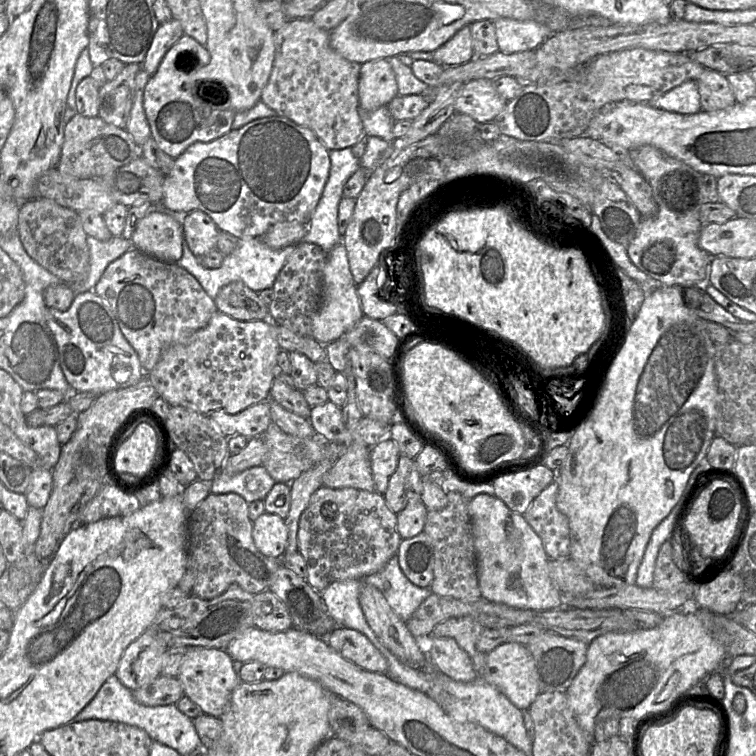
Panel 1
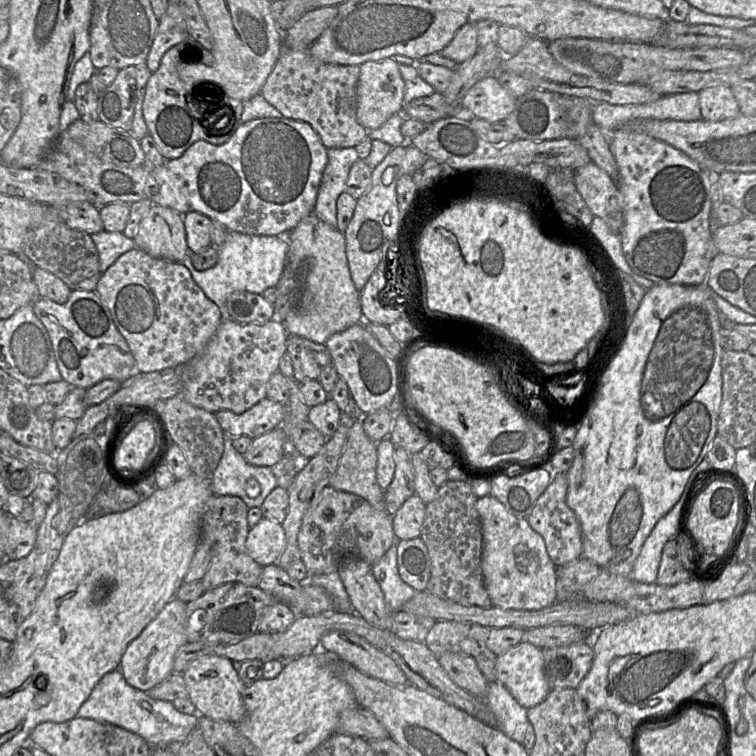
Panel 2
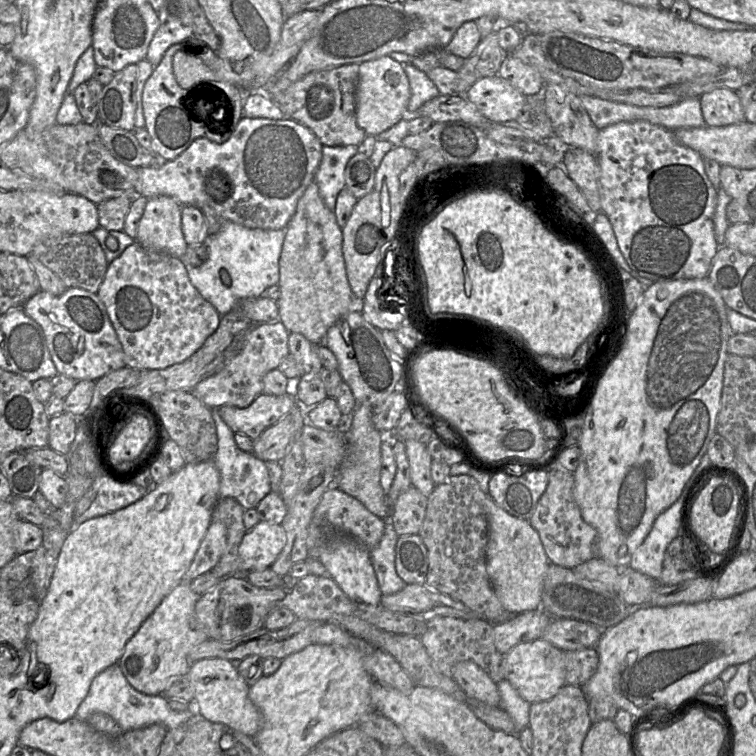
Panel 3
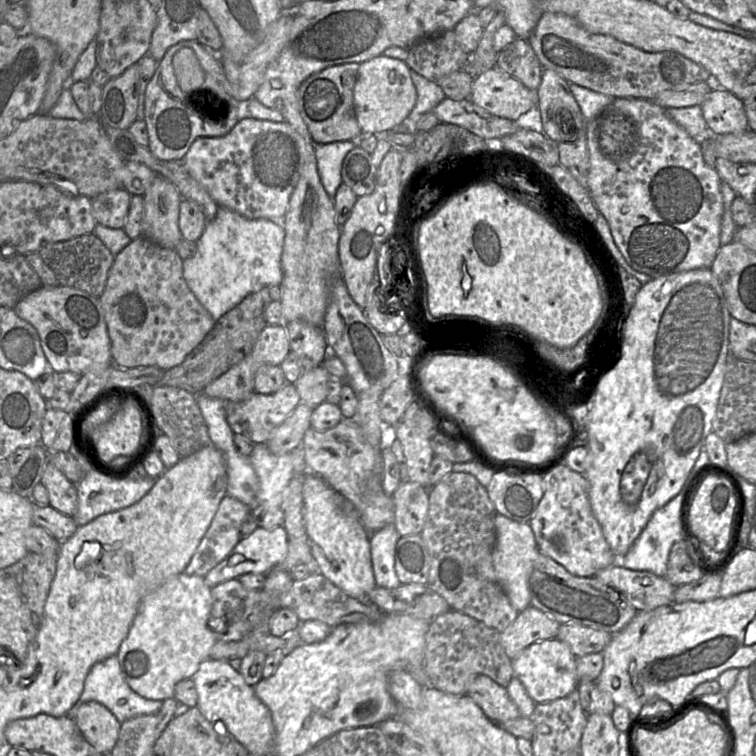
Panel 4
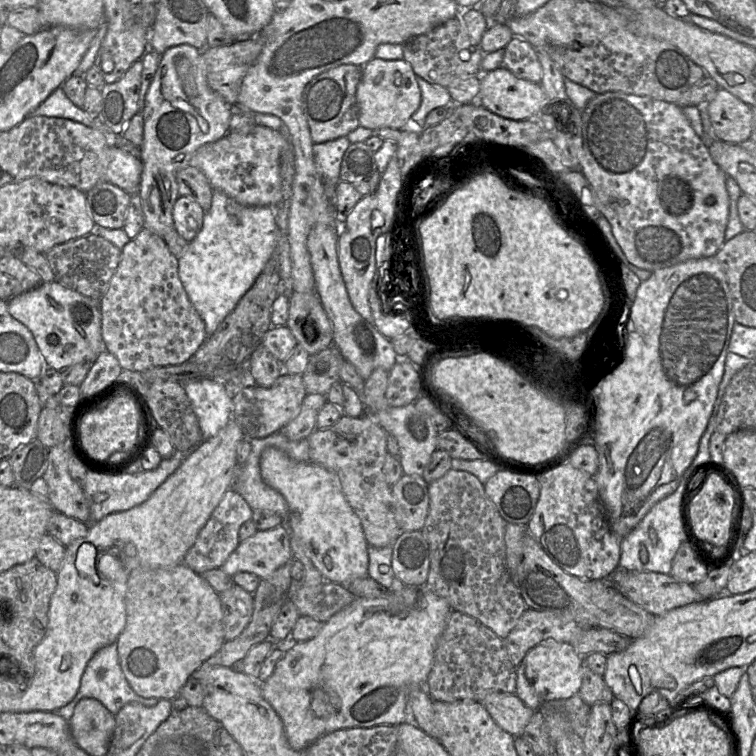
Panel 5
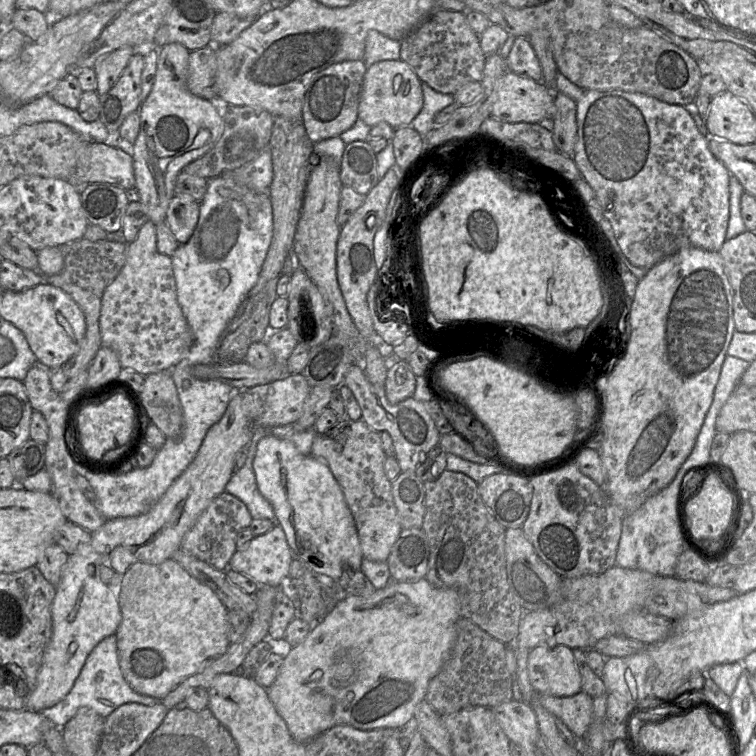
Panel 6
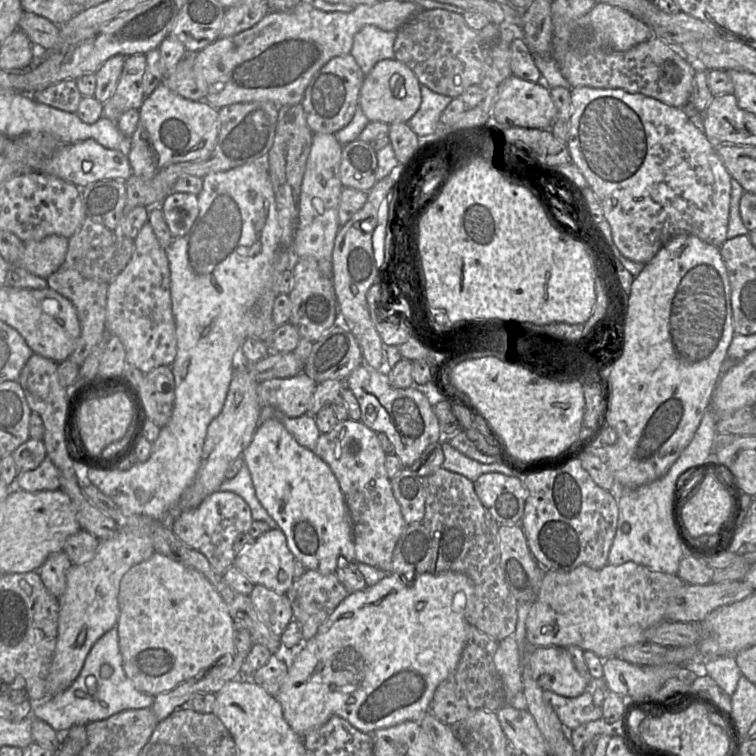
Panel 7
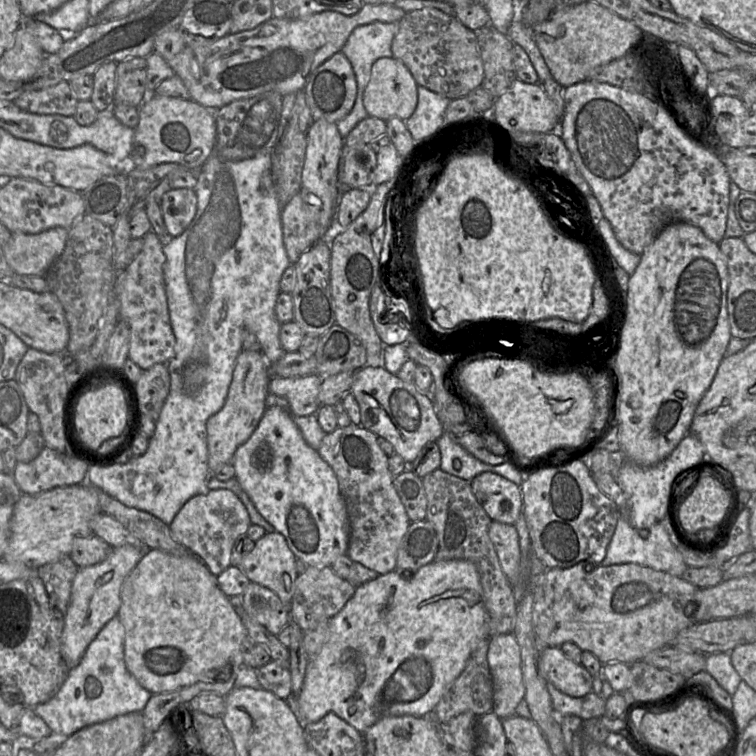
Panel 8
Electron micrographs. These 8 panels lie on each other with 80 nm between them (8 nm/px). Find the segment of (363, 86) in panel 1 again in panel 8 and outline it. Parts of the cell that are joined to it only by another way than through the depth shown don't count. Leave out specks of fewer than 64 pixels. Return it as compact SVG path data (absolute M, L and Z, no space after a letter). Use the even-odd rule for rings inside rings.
M394 57L377 59L371 69L369 82L364 90L363 105L367 114L387 121L391 118L407 120L417 105L418 84L406 65Z

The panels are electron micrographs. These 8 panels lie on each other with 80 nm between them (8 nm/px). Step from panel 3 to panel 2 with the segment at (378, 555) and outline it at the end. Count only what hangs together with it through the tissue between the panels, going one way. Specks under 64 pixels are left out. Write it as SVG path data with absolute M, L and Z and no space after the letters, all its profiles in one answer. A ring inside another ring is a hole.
M397 542L379 561L372 565L372 572L384 593L387 606L392 612L400 611L403 605L418 592L405 583L399 575Z

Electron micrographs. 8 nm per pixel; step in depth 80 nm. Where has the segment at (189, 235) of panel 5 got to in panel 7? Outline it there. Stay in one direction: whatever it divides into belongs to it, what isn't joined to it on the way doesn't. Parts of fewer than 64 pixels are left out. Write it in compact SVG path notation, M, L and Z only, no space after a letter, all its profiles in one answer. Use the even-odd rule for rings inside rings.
M172 192L160 204L173 238L186 235L198 214L198 196L191 193Z

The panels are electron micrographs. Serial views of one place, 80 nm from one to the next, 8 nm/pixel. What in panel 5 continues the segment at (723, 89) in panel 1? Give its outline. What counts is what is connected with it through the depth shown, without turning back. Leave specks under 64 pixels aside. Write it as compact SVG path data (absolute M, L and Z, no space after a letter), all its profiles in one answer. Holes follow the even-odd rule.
M718 89L707 105L714 137L742 144L754 138L752 108L724 89Z

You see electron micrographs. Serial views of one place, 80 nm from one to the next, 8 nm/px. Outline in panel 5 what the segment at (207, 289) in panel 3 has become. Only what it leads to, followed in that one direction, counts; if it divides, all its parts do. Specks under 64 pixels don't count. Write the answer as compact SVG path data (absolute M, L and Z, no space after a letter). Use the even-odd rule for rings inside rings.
M214 190L210 208L196 237L178 258L178 273L194 308L205 323L207 337L235 308L270 259L278 242L275 208L245 206Z

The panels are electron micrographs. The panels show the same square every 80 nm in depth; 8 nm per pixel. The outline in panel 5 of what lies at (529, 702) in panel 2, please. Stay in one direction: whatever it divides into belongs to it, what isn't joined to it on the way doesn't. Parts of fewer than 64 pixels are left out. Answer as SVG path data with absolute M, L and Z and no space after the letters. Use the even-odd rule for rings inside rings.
M545 640L530 649L522 660L525 676L541 702L566 700L577 695L582 684L582 660L570 643Z

